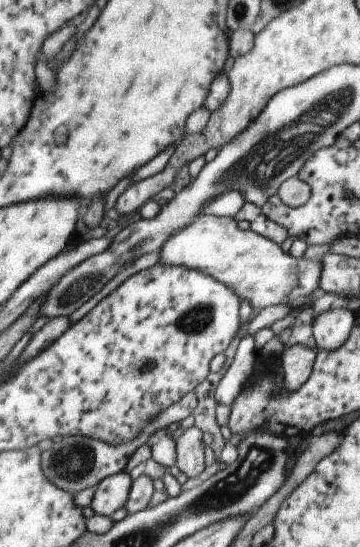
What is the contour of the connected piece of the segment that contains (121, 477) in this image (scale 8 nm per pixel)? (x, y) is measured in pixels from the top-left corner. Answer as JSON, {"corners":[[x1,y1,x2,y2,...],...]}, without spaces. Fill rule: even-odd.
{"corners":[[125,471,104,478,95,486,91,508,97,514,110,516,118,508,125,507,132,482]]}

